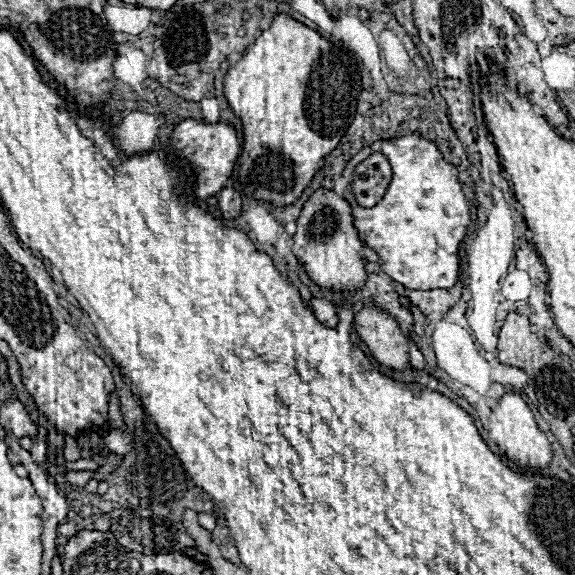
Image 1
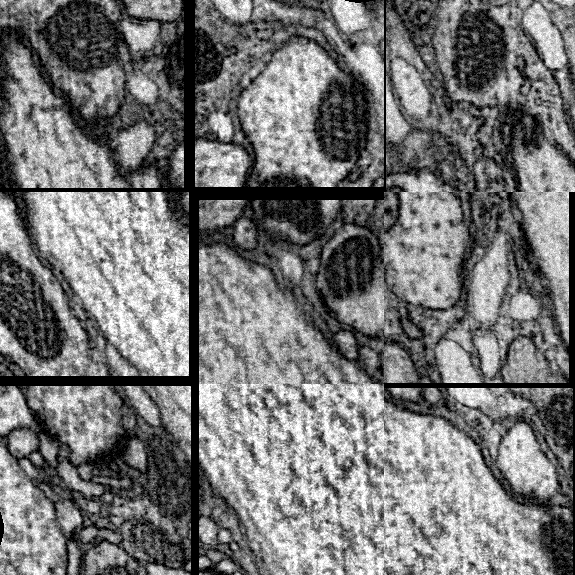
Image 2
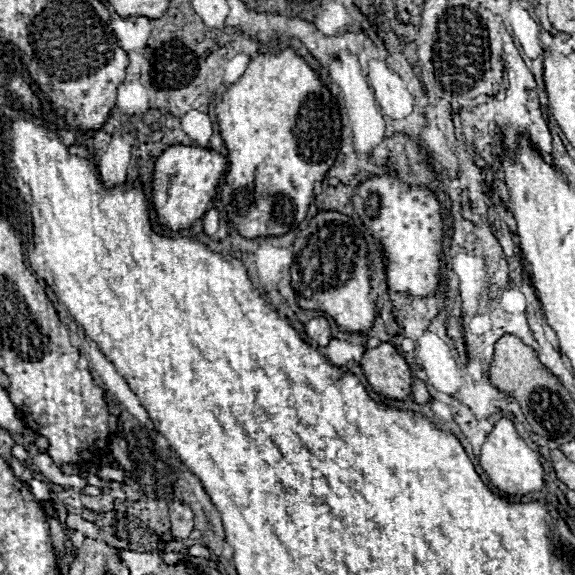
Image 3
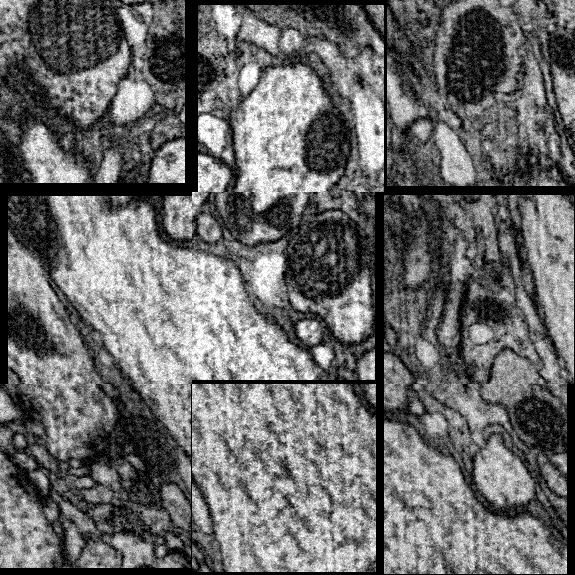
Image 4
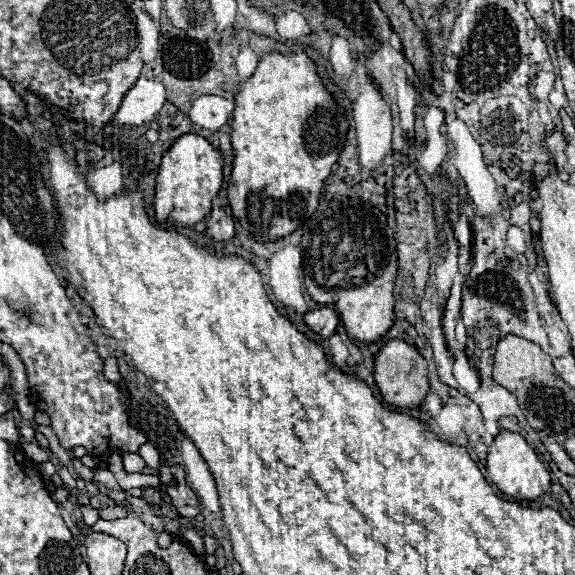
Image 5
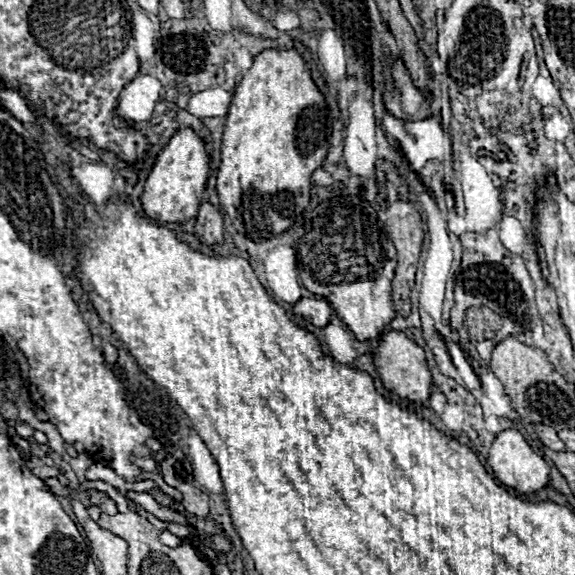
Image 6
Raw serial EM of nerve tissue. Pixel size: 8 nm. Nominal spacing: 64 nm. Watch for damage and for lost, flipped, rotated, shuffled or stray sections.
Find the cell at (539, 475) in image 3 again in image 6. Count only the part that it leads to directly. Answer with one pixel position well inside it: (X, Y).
(515, 465)

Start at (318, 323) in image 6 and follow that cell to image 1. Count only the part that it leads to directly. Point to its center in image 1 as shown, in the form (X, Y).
(326, 310)

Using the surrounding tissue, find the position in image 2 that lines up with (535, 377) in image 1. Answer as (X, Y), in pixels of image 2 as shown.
(547, 403)

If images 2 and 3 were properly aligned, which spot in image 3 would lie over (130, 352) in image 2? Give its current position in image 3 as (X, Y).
(116, 354)

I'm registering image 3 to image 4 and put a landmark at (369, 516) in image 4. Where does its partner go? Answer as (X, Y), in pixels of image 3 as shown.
(379, 516)

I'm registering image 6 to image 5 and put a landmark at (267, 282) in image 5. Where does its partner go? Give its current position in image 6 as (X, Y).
(261, 269)

